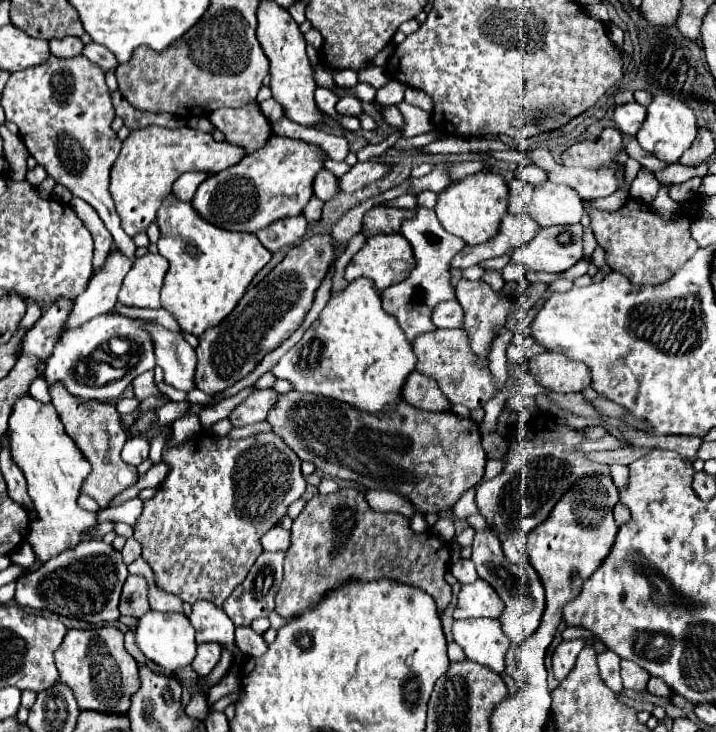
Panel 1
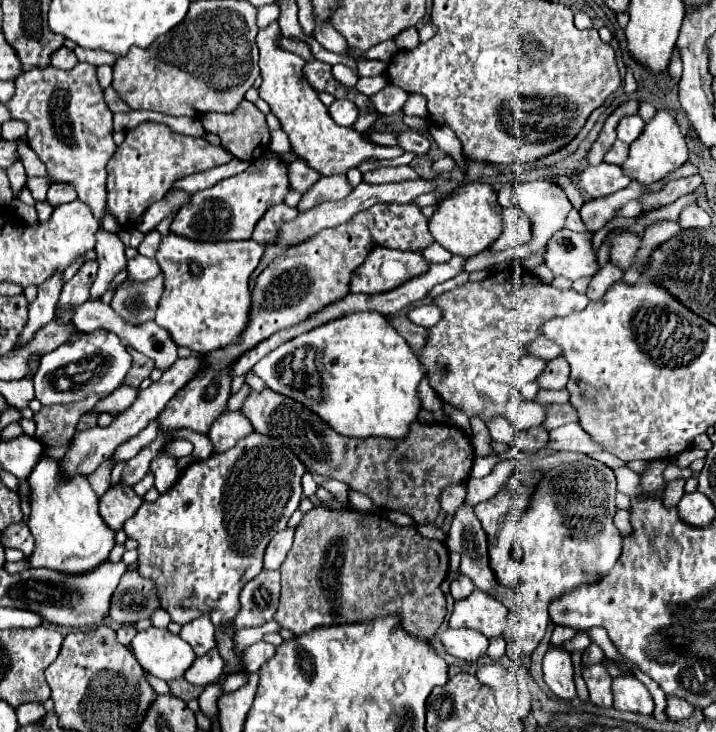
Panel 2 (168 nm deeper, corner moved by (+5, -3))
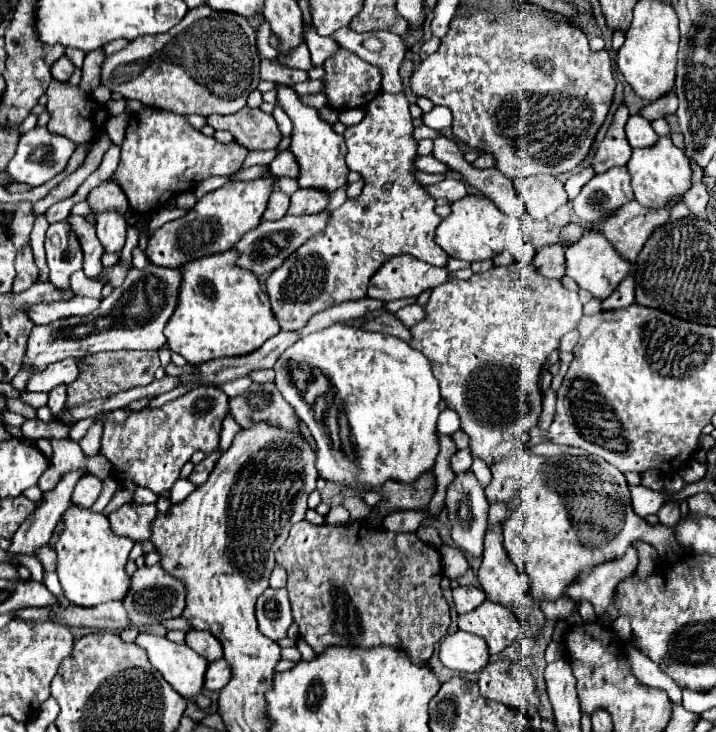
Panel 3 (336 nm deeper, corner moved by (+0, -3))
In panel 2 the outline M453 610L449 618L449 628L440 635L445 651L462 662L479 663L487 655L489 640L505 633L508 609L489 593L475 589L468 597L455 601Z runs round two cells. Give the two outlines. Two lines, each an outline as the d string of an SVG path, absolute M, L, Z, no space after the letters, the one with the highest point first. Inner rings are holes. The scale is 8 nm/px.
M475 589L463 600L455 601L449 627L470 628L489 640L502 636L508 625L508 609L485 591Z
M453 627L441 633L445 651L462 662L479 663L487 655L489 639L474 629Z

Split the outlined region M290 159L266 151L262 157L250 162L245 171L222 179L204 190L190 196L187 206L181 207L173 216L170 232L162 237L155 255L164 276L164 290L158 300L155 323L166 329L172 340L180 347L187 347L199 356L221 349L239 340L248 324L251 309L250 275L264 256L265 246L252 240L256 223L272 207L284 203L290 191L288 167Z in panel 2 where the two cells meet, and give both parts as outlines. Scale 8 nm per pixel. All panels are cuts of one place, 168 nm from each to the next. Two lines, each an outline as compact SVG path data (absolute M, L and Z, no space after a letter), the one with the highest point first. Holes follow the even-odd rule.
M266 151L262 157L250 162L245 171L222 179L204 190L190 196L187 206L181 207L173 216L170 232L189 240L221 242L241 241L252 238L256 223L272 207L284 203L290 191L288 167L290 159Z
M169 232L162 237L155 255L164 276L164 290L158 300L155 323L166 329L172 340L180 347L187 347L199 356L221 349L239 340L248 324L251 309L250 275L264 256L265 246L251 238L241 241L206 242L189 240Z

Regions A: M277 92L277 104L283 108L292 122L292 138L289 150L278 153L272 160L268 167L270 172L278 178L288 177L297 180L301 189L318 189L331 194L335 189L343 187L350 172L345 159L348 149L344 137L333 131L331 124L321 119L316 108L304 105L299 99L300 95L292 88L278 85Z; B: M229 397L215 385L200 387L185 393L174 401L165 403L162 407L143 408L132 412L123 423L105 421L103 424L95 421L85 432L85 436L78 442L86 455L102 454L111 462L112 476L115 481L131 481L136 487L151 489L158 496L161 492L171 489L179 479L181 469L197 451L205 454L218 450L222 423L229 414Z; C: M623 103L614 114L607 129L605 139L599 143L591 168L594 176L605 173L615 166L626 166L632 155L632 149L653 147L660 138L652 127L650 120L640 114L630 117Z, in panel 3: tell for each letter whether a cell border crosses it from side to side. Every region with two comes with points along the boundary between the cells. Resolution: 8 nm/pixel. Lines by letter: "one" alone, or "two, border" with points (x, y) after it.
A: two, border (288, 151), (293, 155), (298, 166), (296, 179)
B: two, border (102, 424), (99, 444), (100, 453)
C: two, border (629, 116), (623, 130), (626, 140), (632, 148)

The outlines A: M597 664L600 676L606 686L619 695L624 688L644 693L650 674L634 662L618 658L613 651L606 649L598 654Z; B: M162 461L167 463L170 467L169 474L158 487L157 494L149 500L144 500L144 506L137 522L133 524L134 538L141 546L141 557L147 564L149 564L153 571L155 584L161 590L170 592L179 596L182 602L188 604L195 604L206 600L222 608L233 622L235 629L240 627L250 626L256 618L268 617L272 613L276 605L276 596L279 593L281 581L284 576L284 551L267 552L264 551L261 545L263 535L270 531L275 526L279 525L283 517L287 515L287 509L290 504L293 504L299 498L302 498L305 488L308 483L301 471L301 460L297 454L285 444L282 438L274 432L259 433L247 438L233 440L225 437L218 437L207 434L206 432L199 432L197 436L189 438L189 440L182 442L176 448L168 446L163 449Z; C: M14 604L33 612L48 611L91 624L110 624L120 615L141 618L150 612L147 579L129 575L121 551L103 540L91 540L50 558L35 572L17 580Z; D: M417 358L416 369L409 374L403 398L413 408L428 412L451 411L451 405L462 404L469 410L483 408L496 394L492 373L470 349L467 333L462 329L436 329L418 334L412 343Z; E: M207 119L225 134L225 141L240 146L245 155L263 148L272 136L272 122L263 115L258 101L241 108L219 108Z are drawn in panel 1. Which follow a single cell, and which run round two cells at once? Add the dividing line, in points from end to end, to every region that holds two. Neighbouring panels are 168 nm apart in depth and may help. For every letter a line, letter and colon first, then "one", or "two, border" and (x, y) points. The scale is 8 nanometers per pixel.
A: two, border (622, 659), (619, 662), (619, 675), (624, 687)
B: two, border (263, 550), (244, 578), (222, 603), (222, 607)
C: two, border (128, 574), (123, 582), (117, 604), (120, 614)
D: two, border (415, 369), (429, 375), (452, 404)
E: one

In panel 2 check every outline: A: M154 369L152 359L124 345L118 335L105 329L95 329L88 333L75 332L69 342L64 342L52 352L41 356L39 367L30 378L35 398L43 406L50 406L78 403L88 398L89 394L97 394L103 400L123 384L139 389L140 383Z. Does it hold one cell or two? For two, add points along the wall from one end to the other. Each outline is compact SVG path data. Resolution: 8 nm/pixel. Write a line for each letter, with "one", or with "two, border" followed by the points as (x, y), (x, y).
A: two, border (129, 348), (128, 351), (132, 358), (131, 367), (125, 374), (123, 383)

